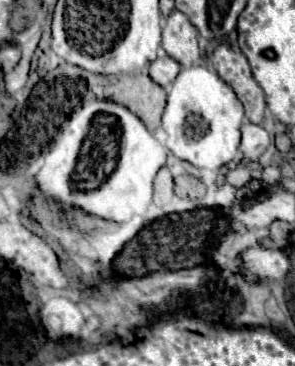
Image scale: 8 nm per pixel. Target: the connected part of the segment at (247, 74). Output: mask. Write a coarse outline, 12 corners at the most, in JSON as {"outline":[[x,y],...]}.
{"outline":[[221,44],[211,56],[219,78],[233,88],[253,124],[261,124],[265,94],[247,58]]}

